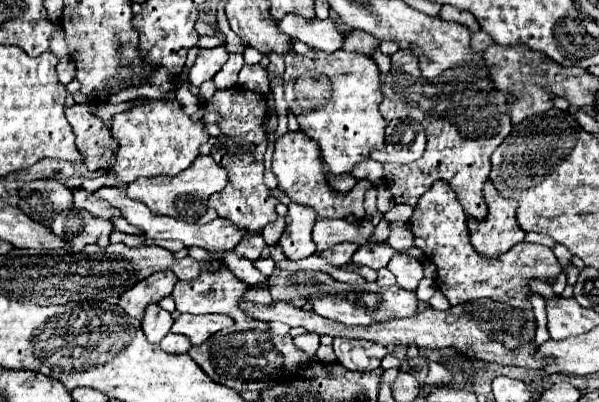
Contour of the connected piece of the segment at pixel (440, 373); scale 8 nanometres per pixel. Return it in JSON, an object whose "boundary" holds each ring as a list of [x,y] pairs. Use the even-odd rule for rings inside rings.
{"boundary":[[[425,359],[428,364],[427,384],[432,385],[436,382],[443,382],[444,385],[451,386],[451,379],[449,377],[449,370],[441,364]]]}

